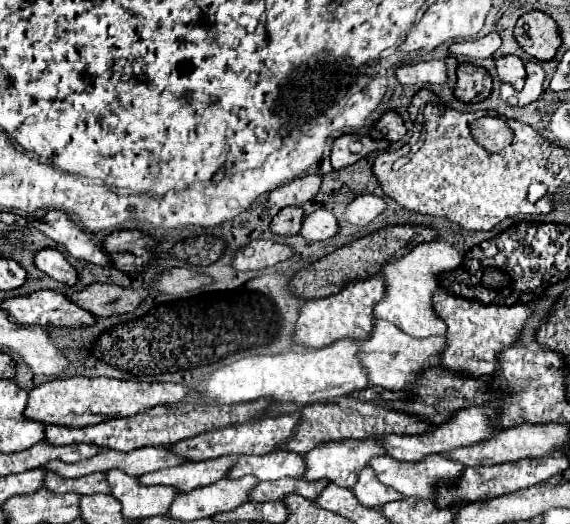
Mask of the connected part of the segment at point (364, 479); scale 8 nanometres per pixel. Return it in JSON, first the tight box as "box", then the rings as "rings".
{"box":[351,467,403,507],"rings":[[[371,467],[361,469],[359,479],[351,489],[353,489],[357,501],[361,501],[361,505],[365,505],[365,507],[379,507],[379,505],[385,505],[389,501],[397,501],[403,497],[395,489],[389,489],[387,485],[383,485],[375,477],[375,471]]]}

